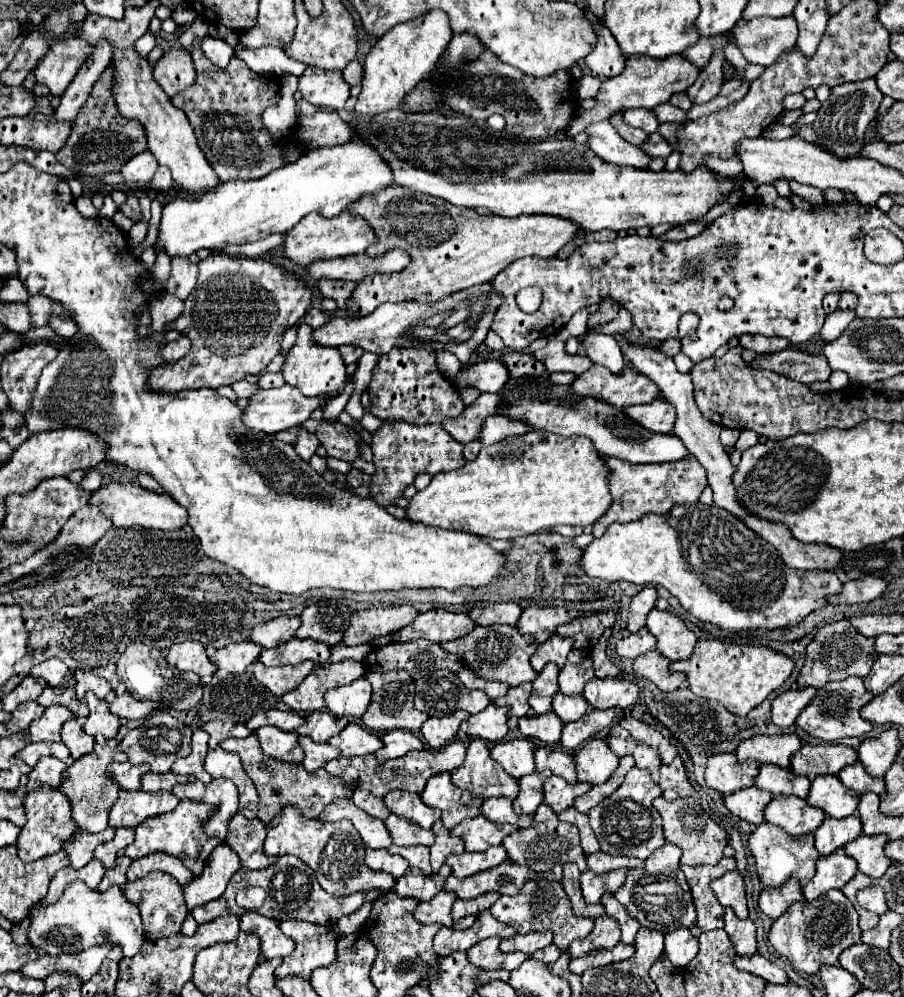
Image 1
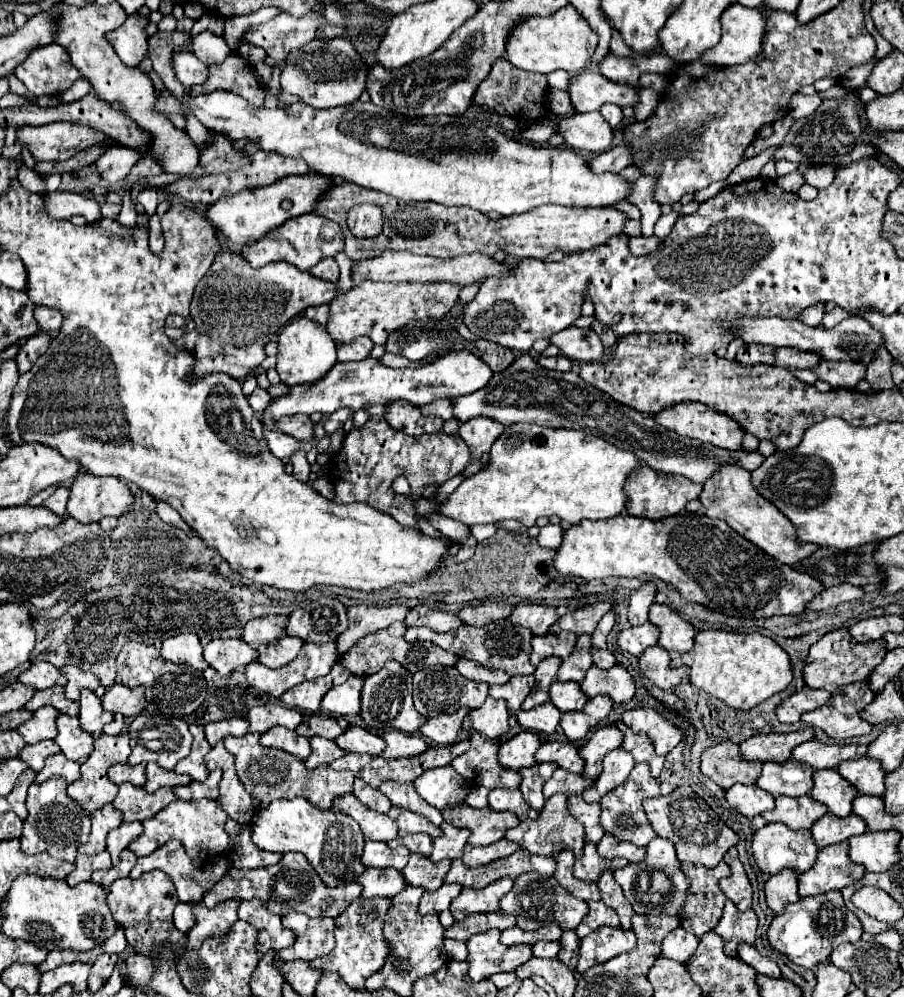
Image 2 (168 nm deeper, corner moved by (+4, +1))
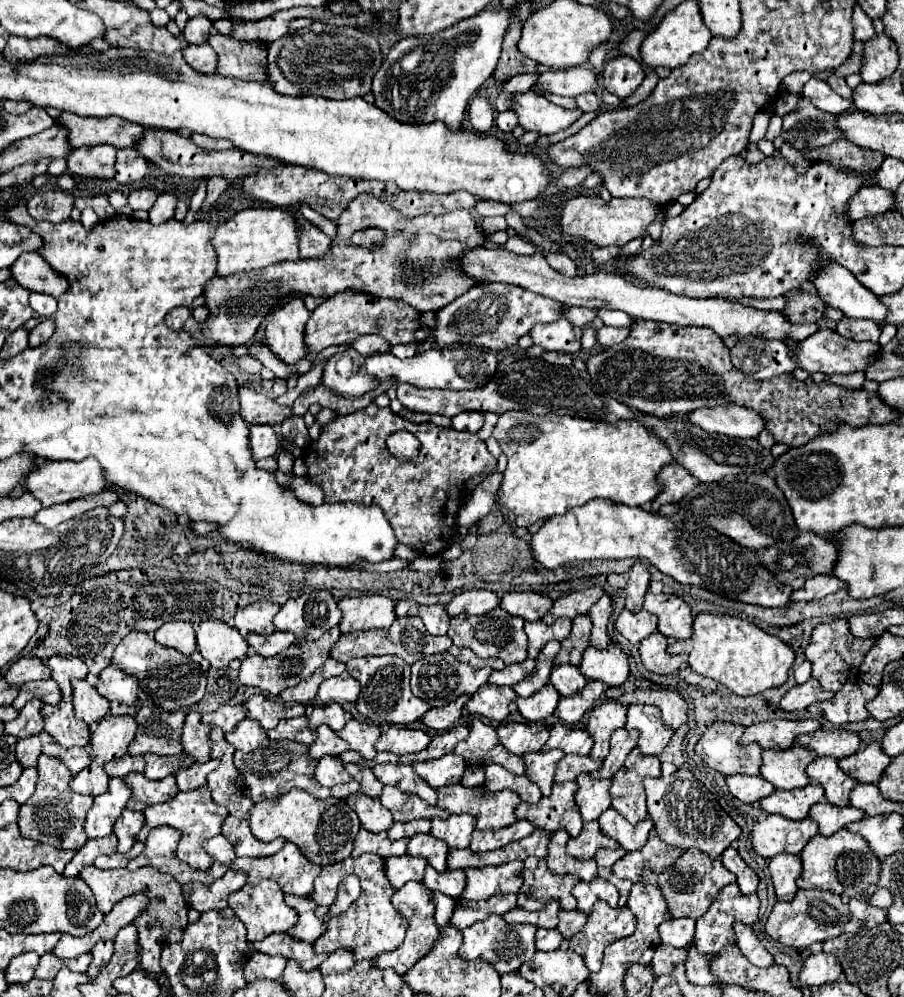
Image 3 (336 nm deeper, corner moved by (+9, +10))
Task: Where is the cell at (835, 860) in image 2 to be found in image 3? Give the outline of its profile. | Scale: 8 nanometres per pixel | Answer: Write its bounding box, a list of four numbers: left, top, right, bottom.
[796,828,880,900]

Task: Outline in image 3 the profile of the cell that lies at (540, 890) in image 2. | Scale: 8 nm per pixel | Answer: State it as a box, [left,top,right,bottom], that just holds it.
[518,856,578,912]

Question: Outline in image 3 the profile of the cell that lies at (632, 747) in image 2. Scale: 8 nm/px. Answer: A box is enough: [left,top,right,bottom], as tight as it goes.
[626,706,672,756]

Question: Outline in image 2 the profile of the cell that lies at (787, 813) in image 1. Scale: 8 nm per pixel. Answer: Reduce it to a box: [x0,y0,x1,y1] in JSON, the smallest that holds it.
[763,797,827,829]

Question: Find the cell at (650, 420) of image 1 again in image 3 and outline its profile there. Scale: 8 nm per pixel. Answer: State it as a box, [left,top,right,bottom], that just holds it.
[686,406,764,438]

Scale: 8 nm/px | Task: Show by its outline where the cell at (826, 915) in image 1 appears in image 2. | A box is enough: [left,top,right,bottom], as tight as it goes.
[767,891,863,969]

